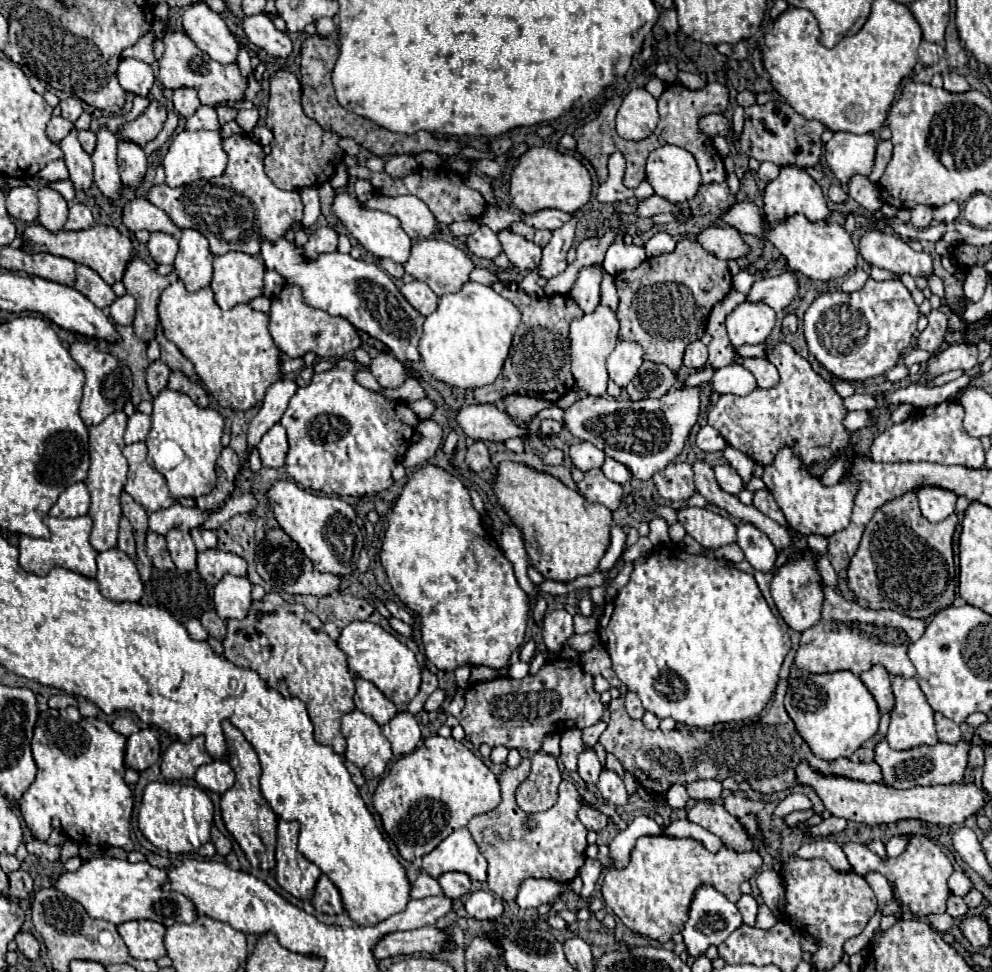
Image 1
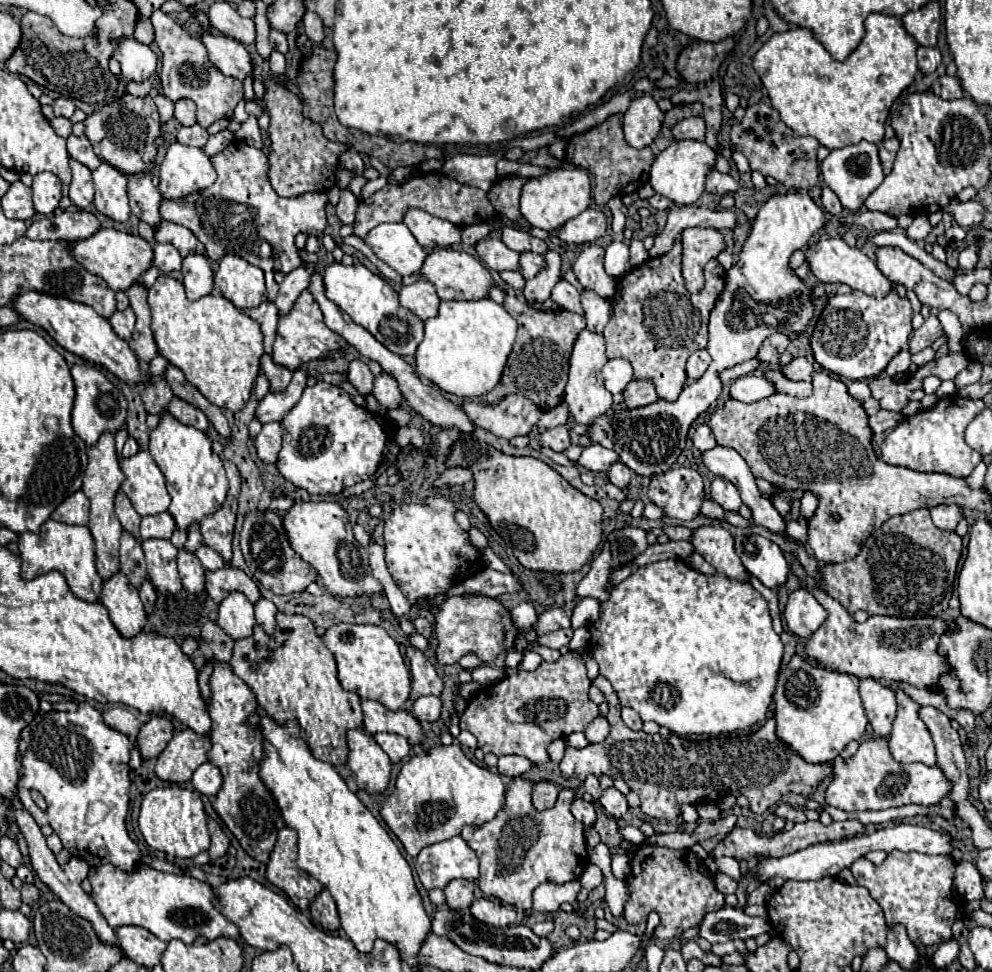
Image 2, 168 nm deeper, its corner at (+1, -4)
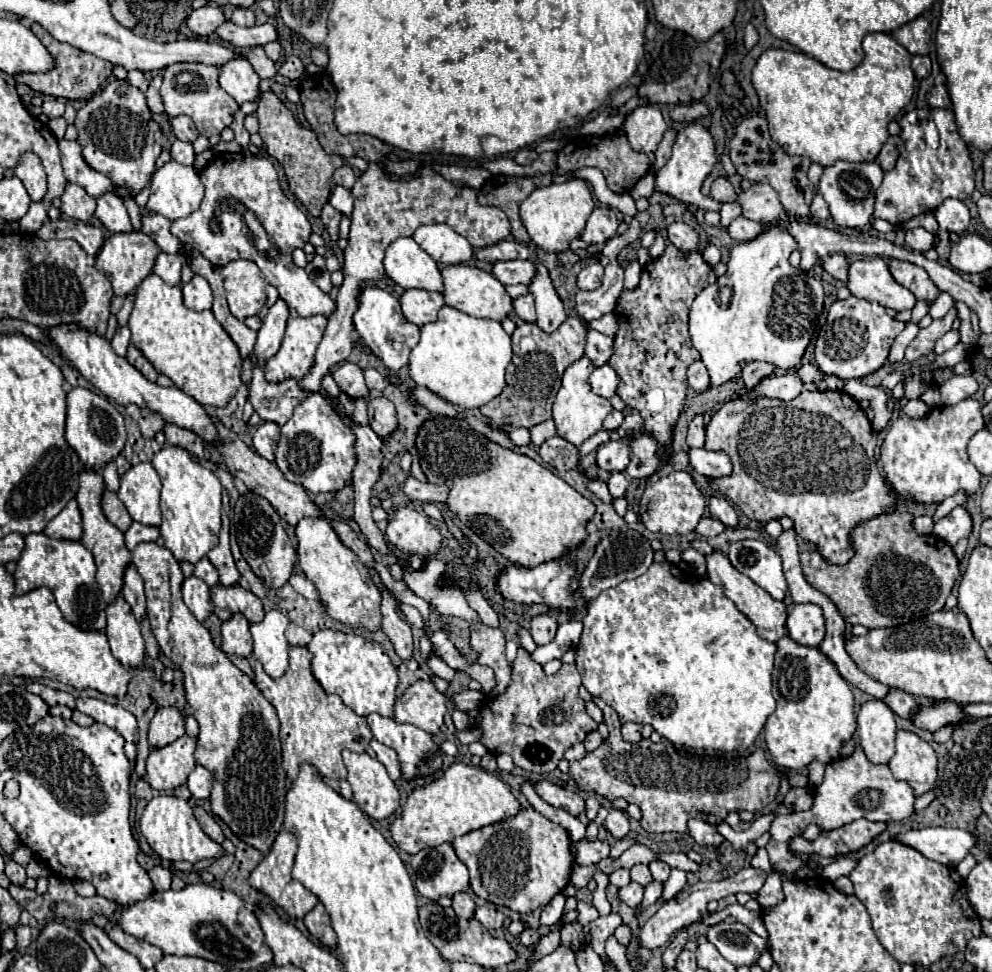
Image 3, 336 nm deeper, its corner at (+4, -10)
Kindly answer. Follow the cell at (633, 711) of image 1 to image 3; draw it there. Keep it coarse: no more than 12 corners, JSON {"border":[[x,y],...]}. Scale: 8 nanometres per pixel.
{"border":[[636,722],[622,724],[622,736],[630,744],[642,740],[642,726]]}

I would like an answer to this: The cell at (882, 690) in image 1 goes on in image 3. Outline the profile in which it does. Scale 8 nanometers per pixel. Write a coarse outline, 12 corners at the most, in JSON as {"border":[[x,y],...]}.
{"border":[[882,700],[862,704],[858,738],[872,764],[894,756],[896,720]]}

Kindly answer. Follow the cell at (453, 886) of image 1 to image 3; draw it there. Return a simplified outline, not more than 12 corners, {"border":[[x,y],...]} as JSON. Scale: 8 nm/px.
{"border":[[466,892],[452,898],[460,918],[472,918],[476,904]]}

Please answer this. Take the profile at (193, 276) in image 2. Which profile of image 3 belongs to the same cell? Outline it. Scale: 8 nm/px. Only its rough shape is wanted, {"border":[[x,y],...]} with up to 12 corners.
{"border":[[198,274],[182,286],[184,304],[204,312],[212,308],[210,284]]}

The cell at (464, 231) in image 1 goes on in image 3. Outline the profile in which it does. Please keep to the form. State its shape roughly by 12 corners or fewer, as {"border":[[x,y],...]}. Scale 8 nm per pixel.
{"border":[[448,224],[420,226],[412,238],[440,266],[474,256]]}

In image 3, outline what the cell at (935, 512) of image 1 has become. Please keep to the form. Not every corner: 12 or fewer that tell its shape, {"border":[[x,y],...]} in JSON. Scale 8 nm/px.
{"border":[[956,506],[934,524],[934,536],[954,546],[972,532],[972,516]]}

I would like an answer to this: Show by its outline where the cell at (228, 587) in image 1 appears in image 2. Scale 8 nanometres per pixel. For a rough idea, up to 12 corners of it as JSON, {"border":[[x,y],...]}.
{"border":[[233,590],[219,604],[217,624],[235,640],[251,636],[253,604]]}

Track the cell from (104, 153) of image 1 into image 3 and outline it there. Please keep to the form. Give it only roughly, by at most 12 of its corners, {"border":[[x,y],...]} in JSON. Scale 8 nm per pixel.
{"border":[[116,194],[98,200],[96,218],[112,234],[132,232]]}

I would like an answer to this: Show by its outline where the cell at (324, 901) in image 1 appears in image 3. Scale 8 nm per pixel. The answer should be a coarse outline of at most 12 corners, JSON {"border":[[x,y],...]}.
{"border":[[322,904],[304,918],[308,932],[324,946],[336,948],[336,934]]}

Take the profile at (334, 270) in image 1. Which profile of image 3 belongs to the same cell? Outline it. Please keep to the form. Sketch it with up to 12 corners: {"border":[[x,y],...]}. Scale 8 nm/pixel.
{"border":[[362,288],[354,326],[394,372],[408,364],[420,328],[398,298]]}

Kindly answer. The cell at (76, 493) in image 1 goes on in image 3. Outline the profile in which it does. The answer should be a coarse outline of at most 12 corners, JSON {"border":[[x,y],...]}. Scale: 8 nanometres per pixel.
{"border":[[76,500],[48,522],[44,534],[80,540],[82,518]]}

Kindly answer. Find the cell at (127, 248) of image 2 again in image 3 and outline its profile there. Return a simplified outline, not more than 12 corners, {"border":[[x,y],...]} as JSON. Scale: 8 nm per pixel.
{"border":[[144,232],[112,234],[96,268],[114,294],[152,274],[158,246]]}

